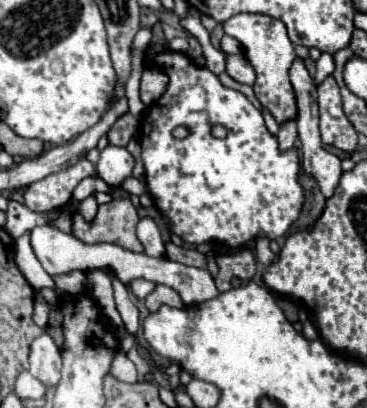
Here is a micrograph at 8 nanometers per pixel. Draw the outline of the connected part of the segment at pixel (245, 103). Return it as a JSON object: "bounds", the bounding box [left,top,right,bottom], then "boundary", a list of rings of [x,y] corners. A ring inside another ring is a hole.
{"bounds":[141,52,305,248],"boundary":[[[163,52],[155,58],[155,62],[163,68],[163,72],[169,76],[169,88],[167,92],[149,108],[149,114],[147,118],[141,120],[141,148],[143,148],[143,154],[141,154],[141,160],[145,164],[145,176],[147,176],[147,192],[151,194],[157,210],[169,220],[169,228],[173,234],[177,234],[183,242],[189,242],[189,244],[203,244],[203,242],[225,242],[229,248],[241,248],[245,246],[247,242],[251,242],[253,238],[269,238],[269,240],[277,240],[279,236],[283,236],[291,226],[293,222],[299,218],[301,210],[303,210],[303,202],[305,202],[305,188],[301,186],[299,182],[299,172],[301,172],[301,162],[299,162],[299,154],[295,148],[289,148],[287,152],[283,152],[277,144],[277,138],[267,130],[265,122],[263,122],[263,116],[261,112],[247,100],[245,94],[237,92],[237,90],[231,90],[231,88],[225,88],[219,78],[207,70],[207,68],[201,68],[197,64],[193,64],[185,54],[179,54],[179,52]],[[183,124],[189,124],[191,128],[191,134],[183,140],[177,140],[173,138],[173,130],[177,126],[183,126]],[[213,124],[223,124],[229,134],[225,140],[217,140],[211,136],[211,126]]]}

